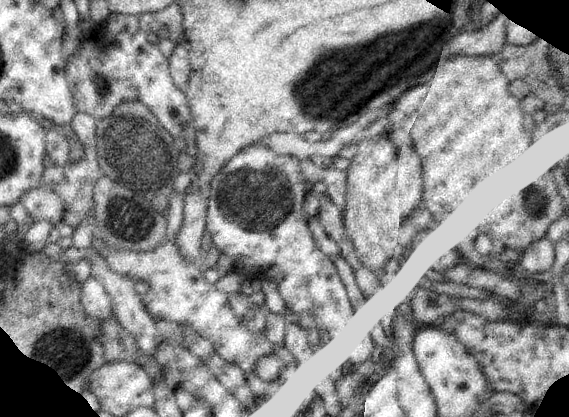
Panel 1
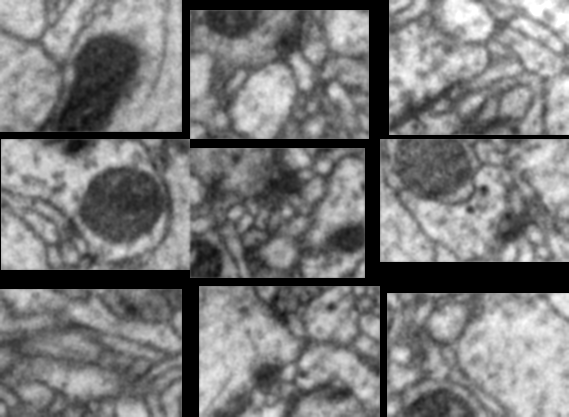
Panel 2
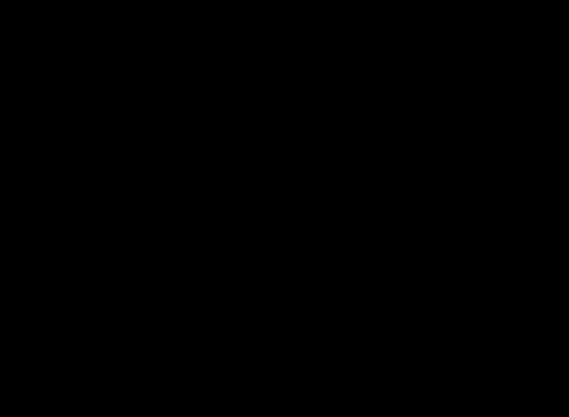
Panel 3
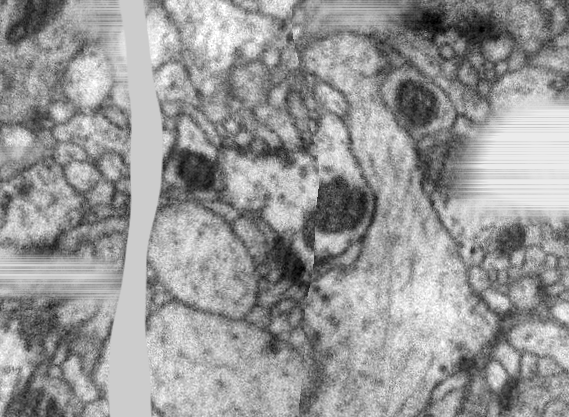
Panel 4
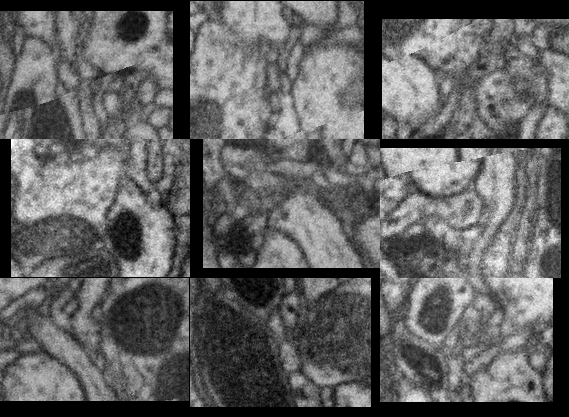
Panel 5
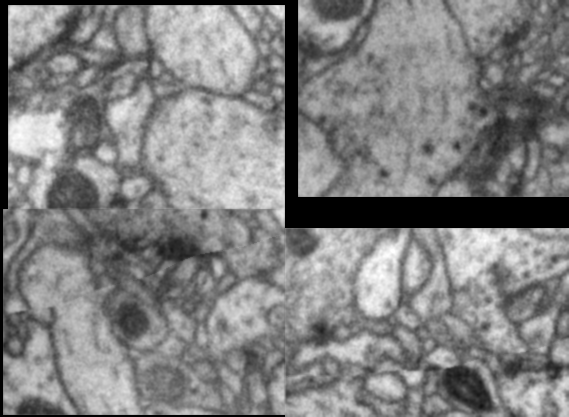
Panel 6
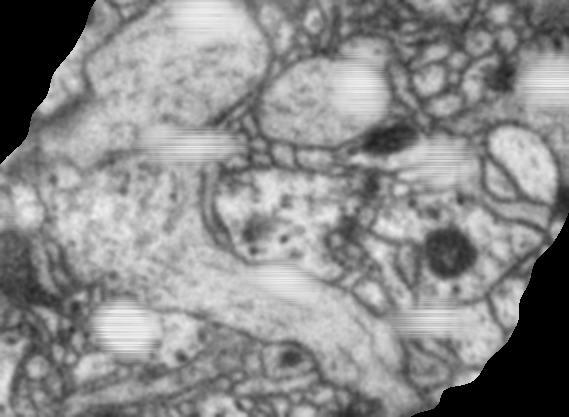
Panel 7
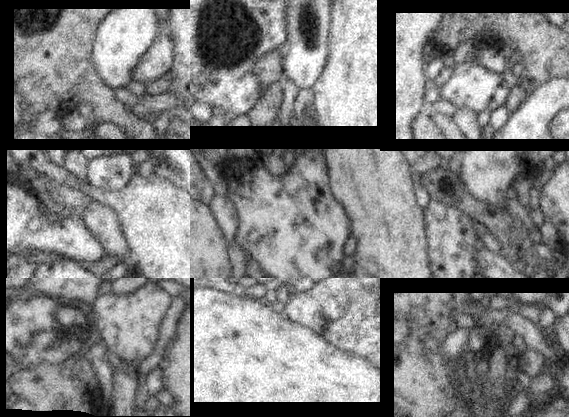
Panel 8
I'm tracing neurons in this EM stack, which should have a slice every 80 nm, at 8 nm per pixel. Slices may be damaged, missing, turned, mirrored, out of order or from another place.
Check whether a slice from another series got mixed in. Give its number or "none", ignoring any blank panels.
5

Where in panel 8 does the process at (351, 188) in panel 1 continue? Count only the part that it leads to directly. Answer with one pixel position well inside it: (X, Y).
(182, 245)

